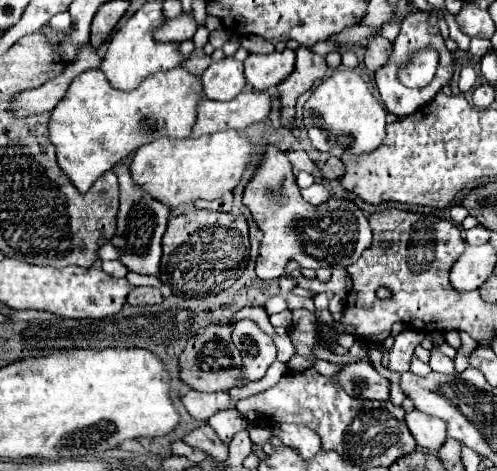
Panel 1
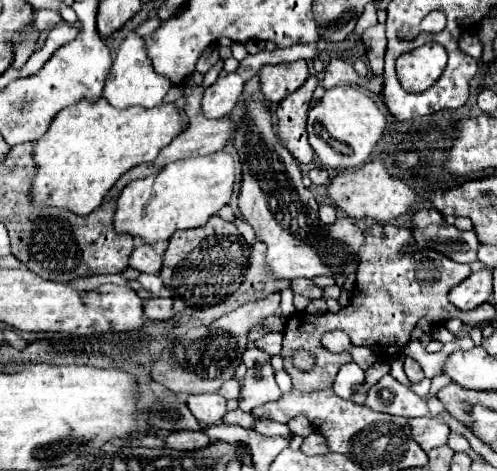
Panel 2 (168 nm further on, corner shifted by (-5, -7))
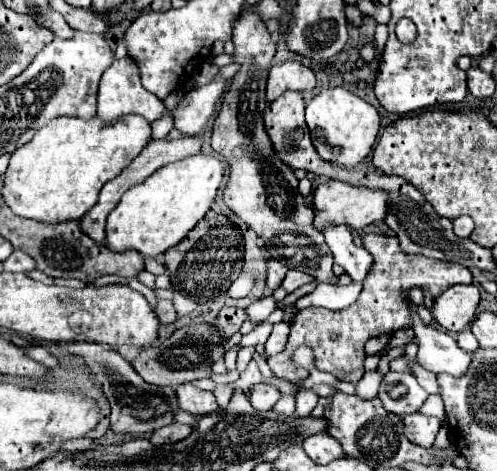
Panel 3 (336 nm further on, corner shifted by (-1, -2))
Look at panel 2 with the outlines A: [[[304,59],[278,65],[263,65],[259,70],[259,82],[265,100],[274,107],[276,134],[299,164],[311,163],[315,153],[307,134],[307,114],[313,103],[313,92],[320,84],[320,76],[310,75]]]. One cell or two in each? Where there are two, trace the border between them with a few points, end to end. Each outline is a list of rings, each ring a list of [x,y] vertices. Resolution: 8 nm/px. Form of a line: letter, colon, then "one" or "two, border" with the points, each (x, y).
A: two, border (310, 75), (300, 86), (290, 92), (274, 107)

